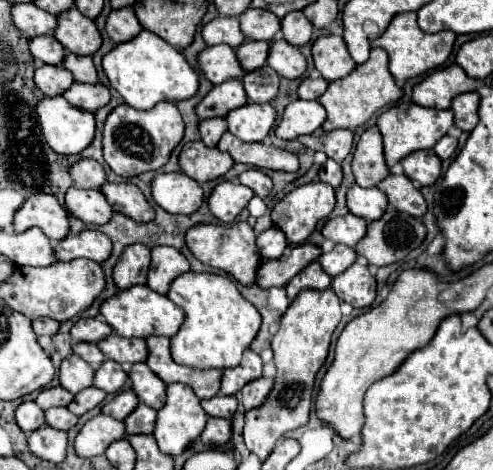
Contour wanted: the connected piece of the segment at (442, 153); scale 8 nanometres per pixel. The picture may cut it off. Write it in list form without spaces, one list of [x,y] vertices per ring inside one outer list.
[[[443,136],[437,144],[435,144],[435,154],[441,158],[441,160],[445,160],[445,158],[451,158],[455,152],[457,152],[457,138],[455,136]]]

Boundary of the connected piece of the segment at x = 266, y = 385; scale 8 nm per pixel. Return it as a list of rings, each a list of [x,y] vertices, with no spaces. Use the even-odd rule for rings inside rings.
[[[259,378],[255,382],[249,382],[245,386],[245,390],[241,390],[241,402],[243,402],[245,410],[253,410],[257,406],[263,406],[271,388],[273,388],[271,378]]]

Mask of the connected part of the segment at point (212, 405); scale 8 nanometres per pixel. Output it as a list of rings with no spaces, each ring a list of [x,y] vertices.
[[[217,394],[211,400],[203,400],[203,410],[207,412],[207,416],[215,416],[215,418],[233,418],[235,410],[237,410],[237,398],[235,396],[221,396]]]

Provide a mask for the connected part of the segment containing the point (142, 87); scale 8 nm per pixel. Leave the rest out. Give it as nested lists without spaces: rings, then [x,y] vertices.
[[[143,30],[129,42],[117,44],[105,58],[103,70],[111,86],[125,98],[131,108],[151,110],[159,102],[181,102],[193,98],[199,90],[199,74],[185,60],[183,52],[169,46],[163,38]]]

